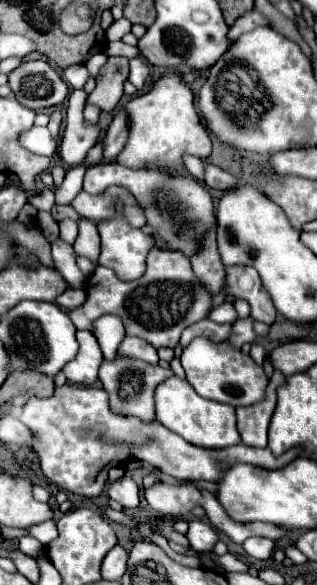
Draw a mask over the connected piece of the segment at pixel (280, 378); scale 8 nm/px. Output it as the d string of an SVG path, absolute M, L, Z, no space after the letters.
M275 370L273 380L267 388L267 398L253 406L237 408L237 430L245 446L267 446L267 428L277 404L277 386L285 384L285 380L287 378L279 370Z

